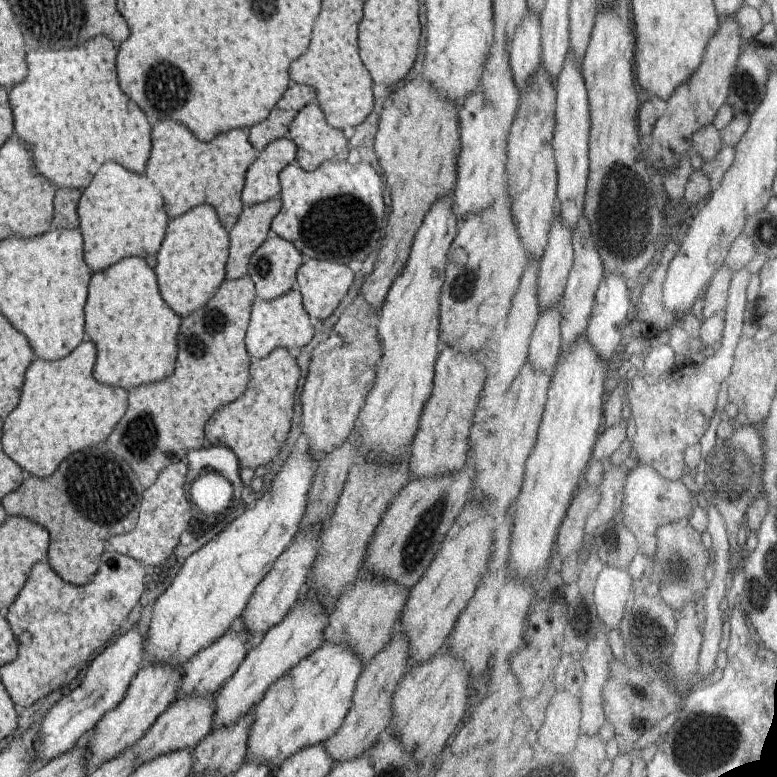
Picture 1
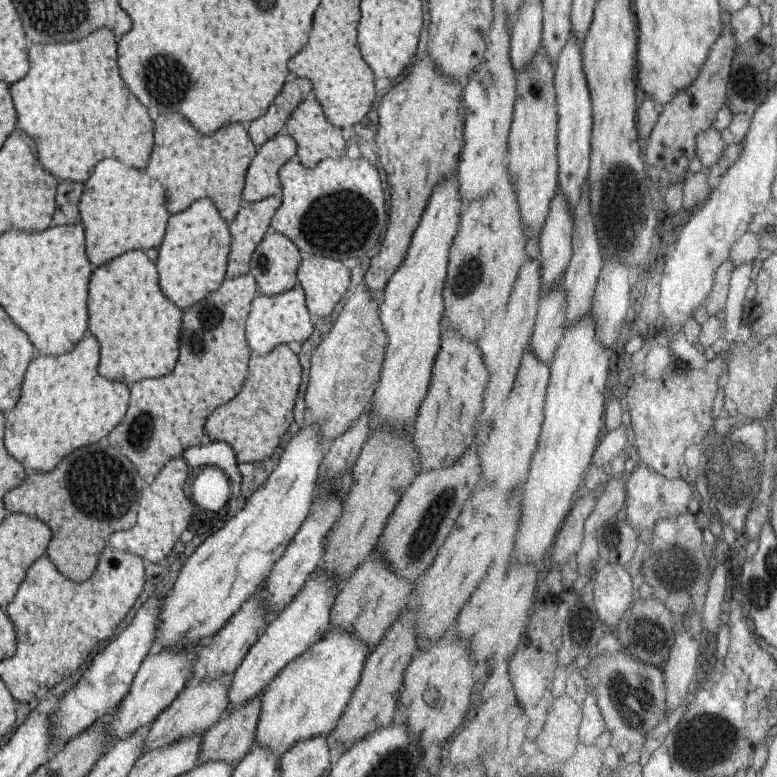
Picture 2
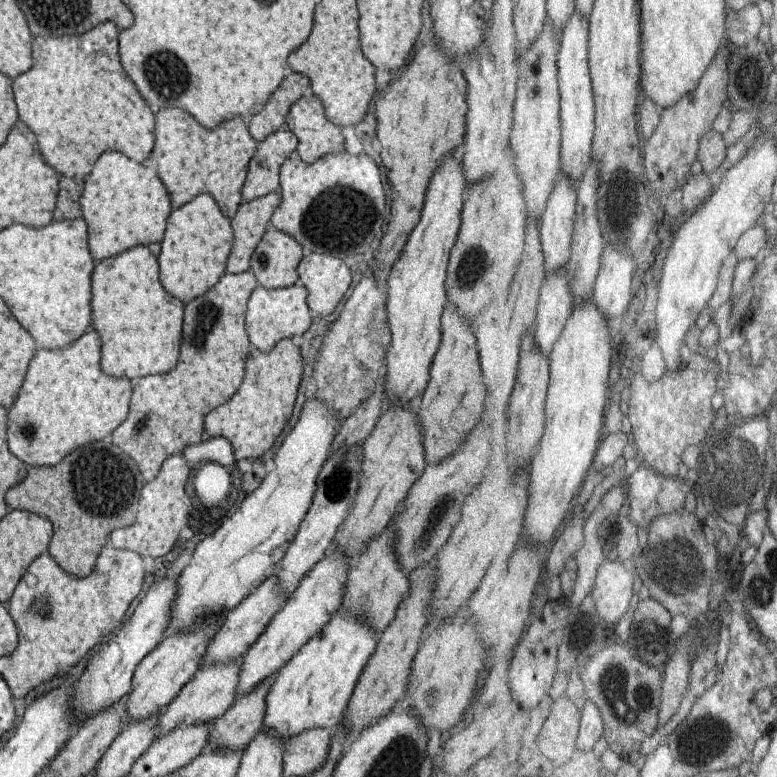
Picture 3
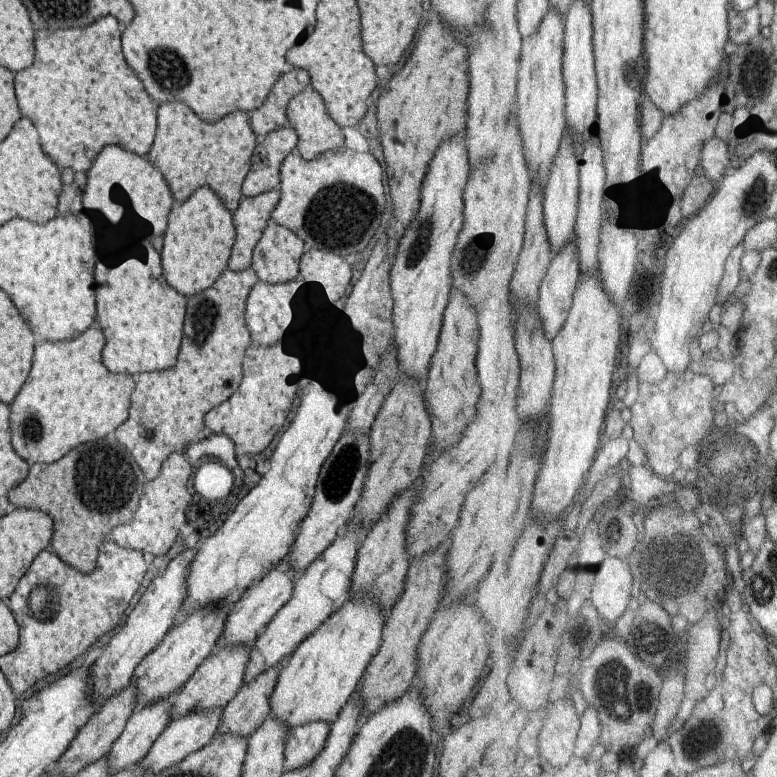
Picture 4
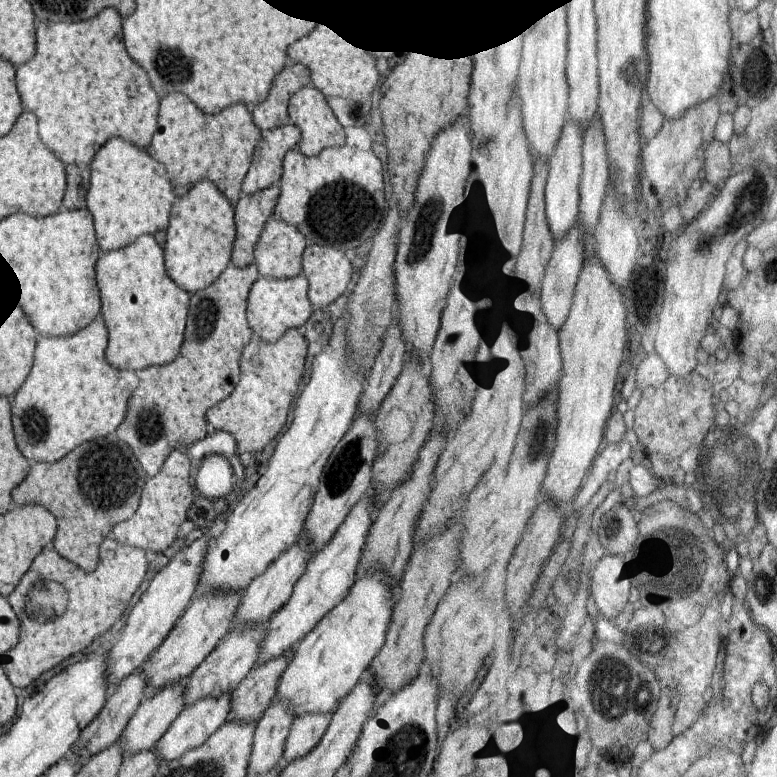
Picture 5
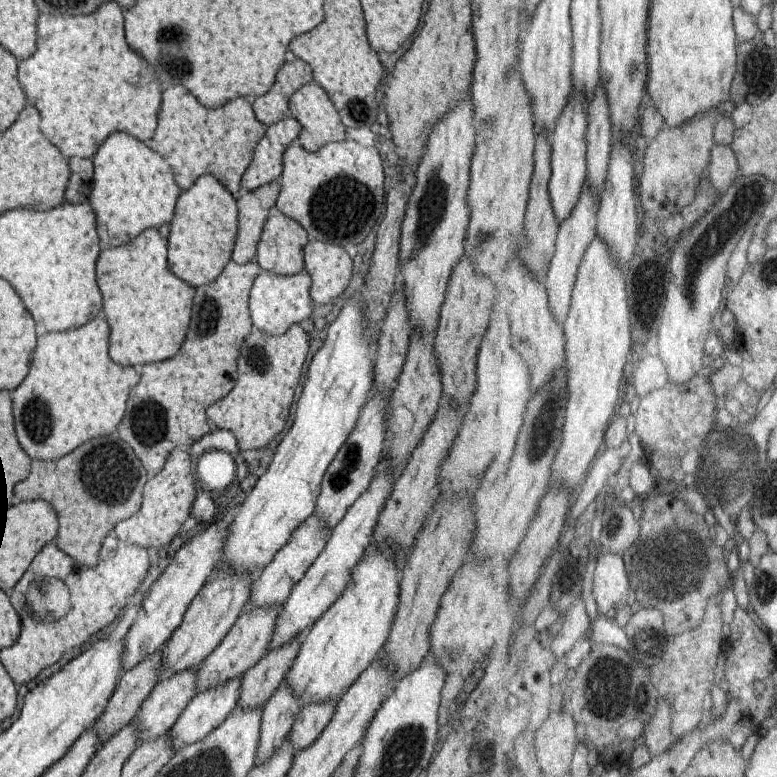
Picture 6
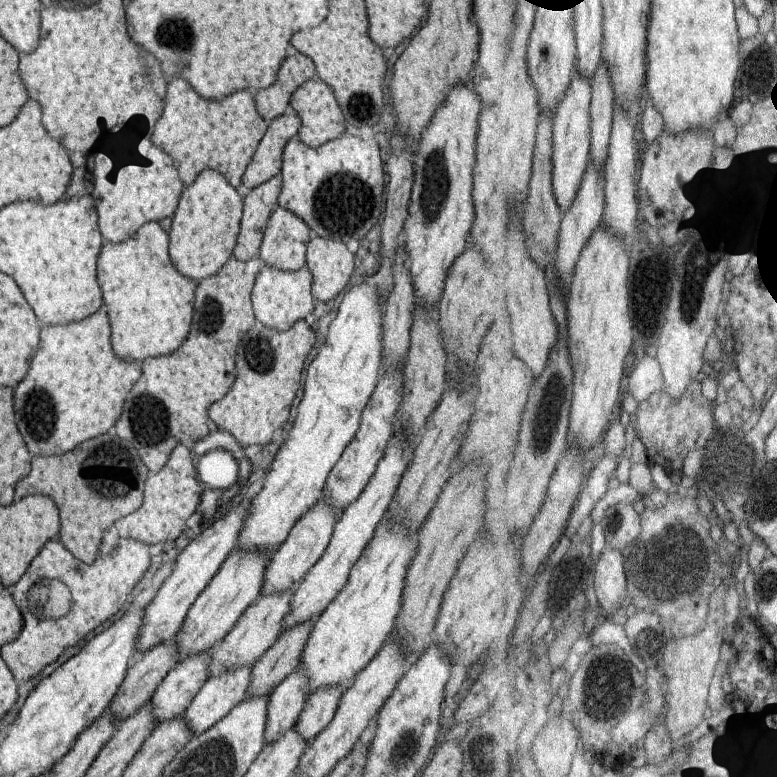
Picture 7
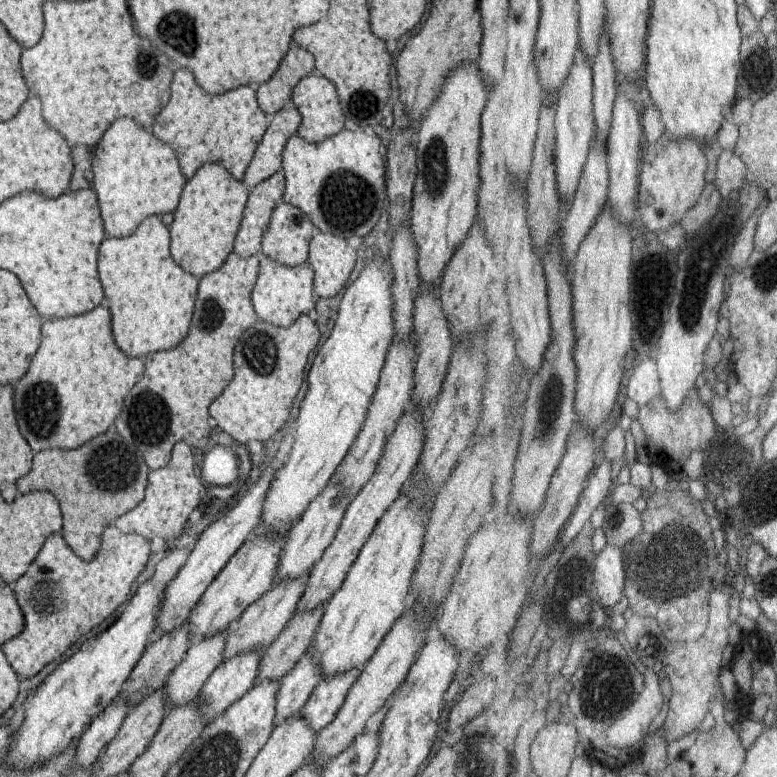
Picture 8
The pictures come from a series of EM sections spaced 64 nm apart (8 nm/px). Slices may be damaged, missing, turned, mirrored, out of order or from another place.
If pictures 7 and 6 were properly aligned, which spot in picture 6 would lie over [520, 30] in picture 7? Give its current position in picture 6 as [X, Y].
[520, 30]

